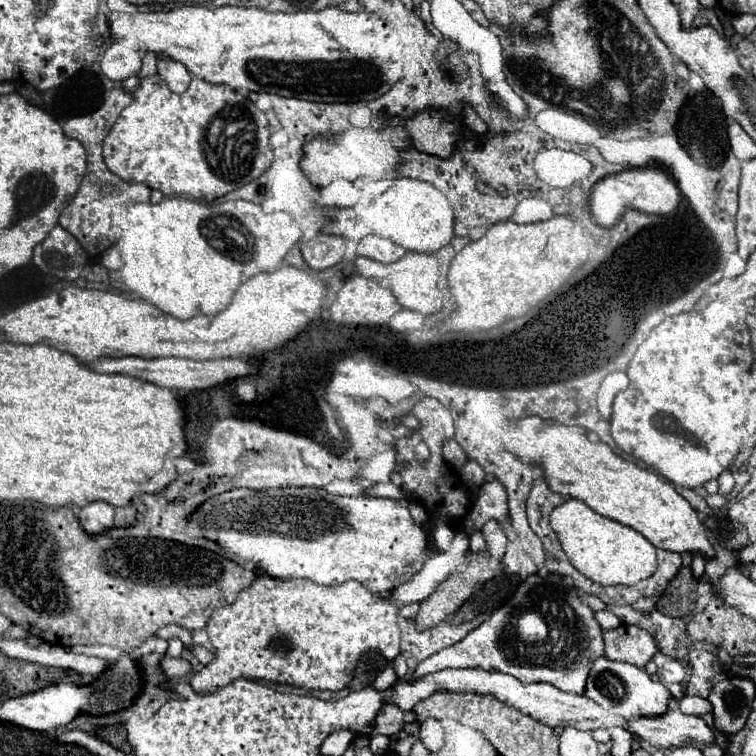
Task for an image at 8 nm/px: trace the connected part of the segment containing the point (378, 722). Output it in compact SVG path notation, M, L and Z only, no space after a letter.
M386 700L382 704L382 708L378 710L376 718L370 722L370 726L372 726L372 730L366 734L366 738L374 738L378 734L392 736L392 734L400 732L400 728L404 726L404 712L392 700Z

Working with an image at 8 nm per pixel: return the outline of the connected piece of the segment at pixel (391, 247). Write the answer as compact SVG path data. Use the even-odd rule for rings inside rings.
M366 236L358 242L356 248L356 256L364 256L382 264L392 264L396 260L400 260L406 254L406 250L398 244L394 244L392 240L386 238L378 238L378 236Z

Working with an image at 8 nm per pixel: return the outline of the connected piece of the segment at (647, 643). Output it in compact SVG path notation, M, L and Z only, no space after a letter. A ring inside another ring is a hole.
M622 624L614 630L606 630L604 644L606 656L610 660L630 662L638 668L644 668L646 662L650 662L658 652L658 642L648 630L628 624Z

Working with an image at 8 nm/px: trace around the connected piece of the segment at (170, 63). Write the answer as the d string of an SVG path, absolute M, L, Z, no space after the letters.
M160 56L158 58L158 74L164 78L164 82L168 84L168 88L172 92L184 92L192 80L190 72L176 60L168 58L168 56Z

